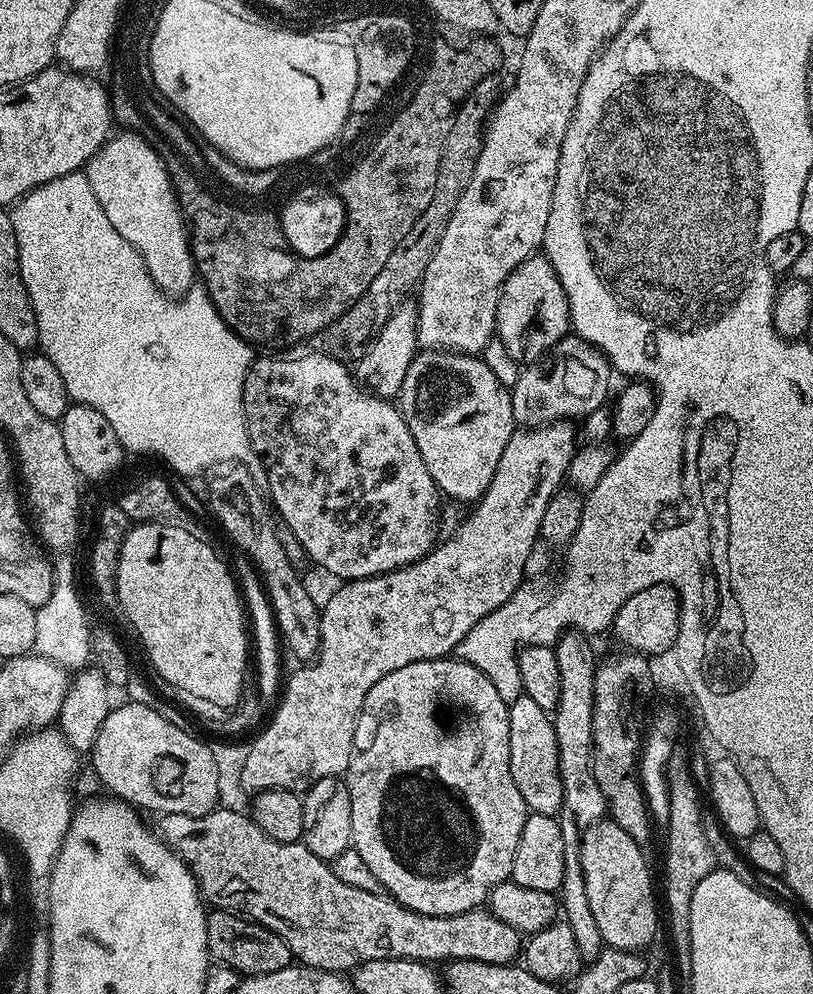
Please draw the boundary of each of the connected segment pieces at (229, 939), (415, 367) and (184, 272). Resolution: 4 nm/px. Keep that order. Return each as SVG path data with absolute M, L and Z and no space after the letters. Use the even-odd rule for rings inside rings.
M219 910L208 912L206 942L209 957L216 964L225 964L227 968L233 968L244 978L274 974L274 970L291 968L294 964L290 946L286 946L286 942L281 936L234 912Z
M439 350L417 351L416 357L410 362L410 370L406 370L405 377L402 378L398 407L403 412L406 422L410 426L410 434L414 434L414 438L418 442L418 450L422 454L422 462L426 462L426 470L430 470L430 478L436 483L437 489L443 495L445 492L452 500L480 501L494 478L494 470L498 470L498 461L502 458L502 450L506 450L506 446L510 442L514 431L512 393L509 388L502 386L502 382L498 382L498 377L492 373L490 366L486 366L484 359L476 354L465 354L462 352L441 352Z
M121 131L121 136L113 135L87 162L86 175L106 218L110 218L110 226L138 250L144 259L146 270L152 281L169 294L183 294L193 287L198 273L192 261L190 232L186 227L186 217L180 210L180 202L176 199L176 190L170 168L166 160L159 155L155 147L147 144L135 131Z

